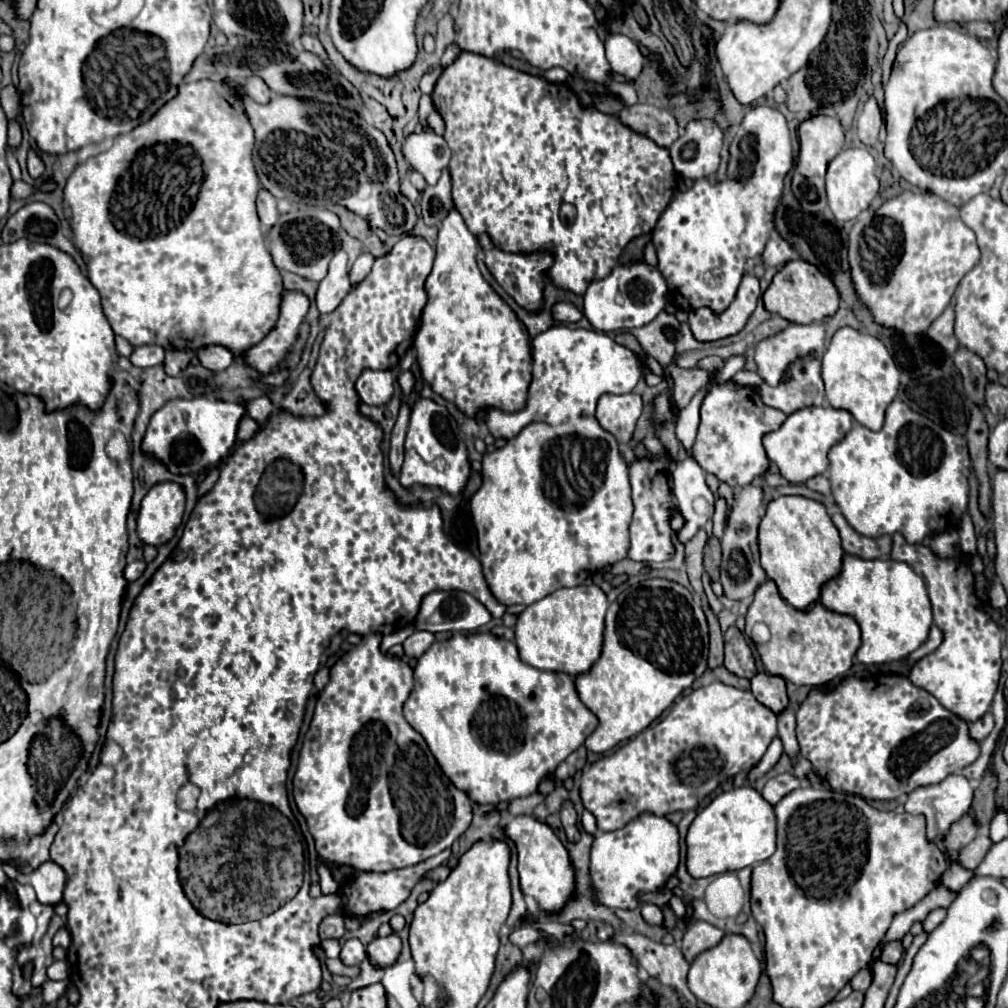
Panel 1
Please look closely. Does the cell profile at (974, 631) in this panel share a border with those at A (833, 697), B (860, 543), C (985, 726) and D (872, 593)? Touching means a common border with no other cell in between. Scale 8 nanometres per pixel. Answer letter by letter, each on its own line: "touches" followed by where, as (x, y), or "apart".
A: touches (939, 702)
B: touches (891, 547)
C: touches (979, 718)
D: touches (923, 581)

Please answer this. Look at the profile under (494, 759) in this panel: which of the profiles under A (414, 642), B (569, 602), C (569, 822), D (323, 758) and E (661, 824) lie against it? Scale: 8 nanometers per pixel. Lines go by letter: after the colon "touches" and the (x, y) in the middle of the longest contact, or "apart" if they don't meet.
A: touches (427, 650)
B: touches (538, 667)
C: apart
D: touches (427, 743)
E: apart

